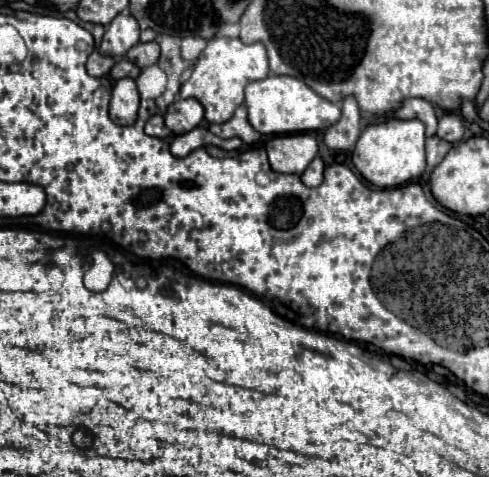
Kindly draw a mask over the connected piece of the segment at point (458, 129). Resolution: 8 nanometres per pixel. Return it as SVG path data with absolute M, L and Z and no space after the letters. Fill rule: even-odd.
M444 113L438 121L438 133L440 139L450 141L450 143L458 143L464 135L464 123L462 117L458 113Z

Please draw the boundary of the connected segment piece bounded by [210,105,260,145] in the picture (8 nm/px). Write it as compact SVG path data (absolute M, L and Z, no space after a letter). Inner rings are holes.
M240 105L234 113L234 117L222 125L210 125L210 131L222 139L230 139L230 137L240 137L246 145L252 145L256 141L260 141L260 133L256 133L252 129L252 125L246 119L246 105Z

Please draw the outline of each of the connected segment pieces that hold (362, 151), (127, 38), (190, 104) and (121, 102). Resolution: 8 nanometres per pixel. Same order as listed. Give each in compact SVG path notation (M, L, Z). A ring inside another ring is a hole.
M386 119L382 123L368 125L352 151L352 163L376 187L398 187L414 177L420 177L426 169L424 153L424 123L420 119Z
M120 13L106 27L104 39L100 43L100 53L108 57L124 57L130 47L140 41L138 21L130 13Z
M176 99L168 107L164 119L166 119L166 127L174 135L188 133L194 127L198 127L200 121L204 119L204 107L196 99Z
M126 77L114 83L110 99L110 117L116 125L132 125L136 121L140 107L140 97L134 79Z

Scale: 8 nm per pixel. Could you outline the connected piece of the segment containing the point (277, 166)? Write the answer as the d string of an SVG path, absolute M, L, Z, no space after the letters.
M312 133L275 135L266 143L270 165L278 173L302 175L308 163L318 155L318 149Z

